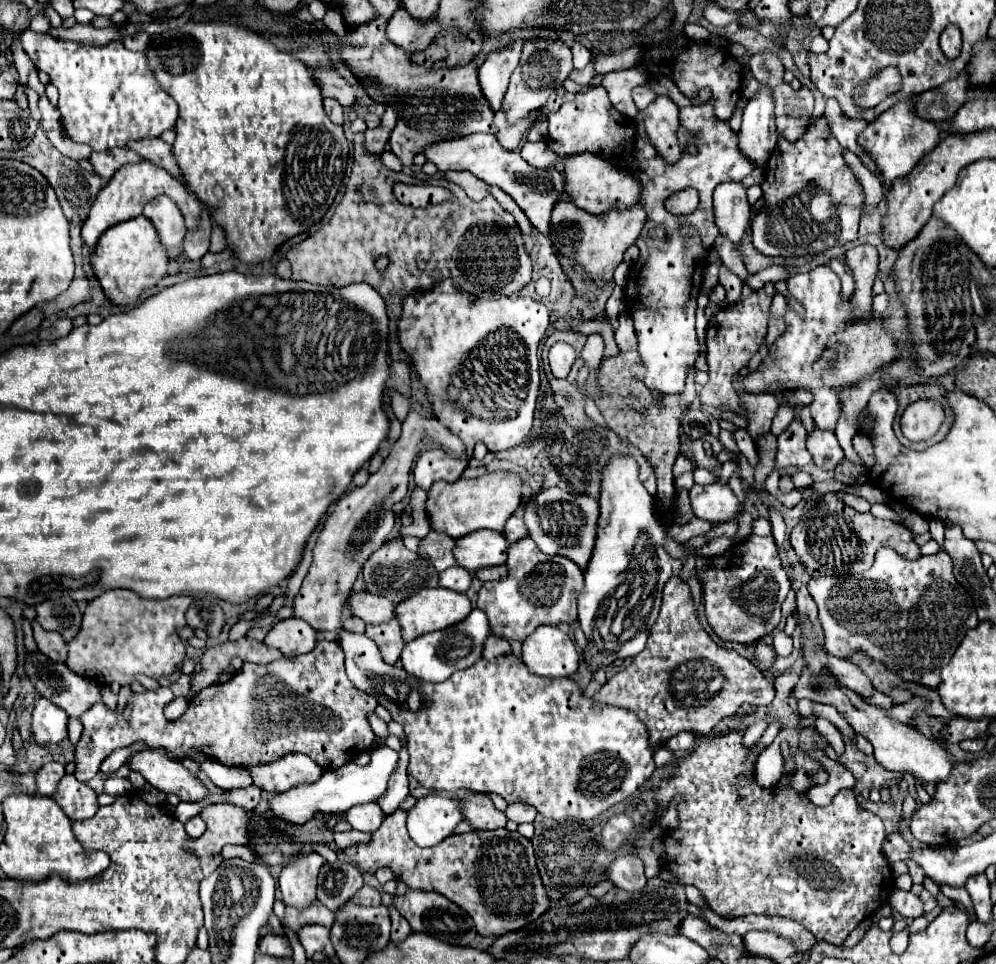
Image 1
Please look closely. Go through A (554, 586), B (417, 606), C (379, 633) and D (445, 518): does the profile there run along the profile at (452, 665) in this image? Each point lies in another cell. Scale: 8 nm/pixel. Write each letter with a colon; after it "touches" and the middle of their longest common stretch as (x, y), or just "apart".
A: touches (486, 617)
B: touches (439, 630)
C: touches (401, 650)
D: apart

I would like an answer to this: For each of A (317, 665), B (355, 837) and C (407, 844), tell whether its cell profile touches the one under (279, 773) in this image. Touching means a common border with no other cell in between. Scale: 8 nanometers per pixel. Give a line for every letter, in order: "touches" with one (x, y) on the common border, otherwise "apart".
A: touches (288, 754)
B: apart
C: apart

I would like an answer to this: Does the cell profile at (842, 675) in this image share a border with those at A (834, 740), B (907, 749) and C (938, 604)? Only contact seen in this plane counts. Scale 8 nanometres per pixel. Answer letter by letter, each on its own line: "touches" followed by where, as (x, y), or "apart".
A: apart
B: touches (842, 684)
C: touches (838, 657)

